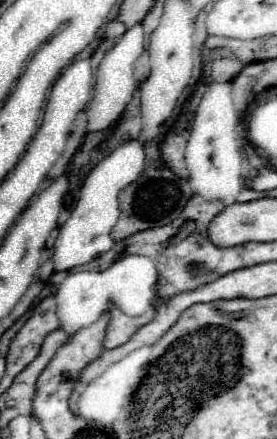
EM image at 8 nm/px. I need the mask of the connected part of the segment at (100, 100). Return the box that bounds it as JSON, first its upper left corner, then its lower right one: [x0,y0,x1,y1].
[86,25,144,133]

